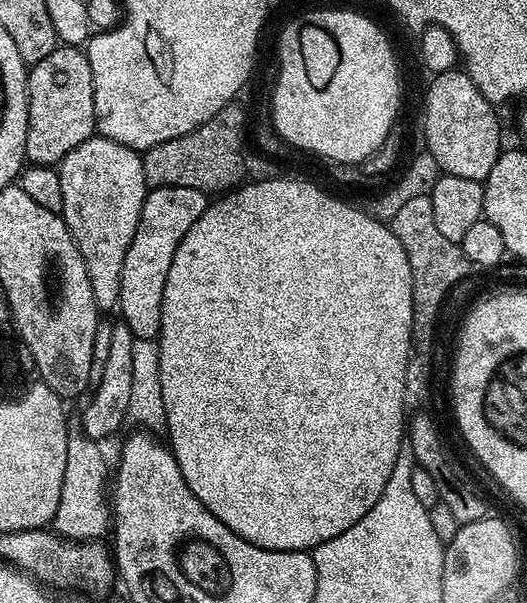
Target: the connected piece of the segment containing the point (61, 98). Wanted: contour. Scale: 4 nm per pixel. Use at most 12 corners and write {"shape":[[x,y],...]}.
{"shape":[[83,49],[28,71],[24,157],[55,167],[97,133]]}

